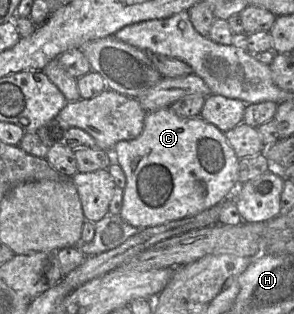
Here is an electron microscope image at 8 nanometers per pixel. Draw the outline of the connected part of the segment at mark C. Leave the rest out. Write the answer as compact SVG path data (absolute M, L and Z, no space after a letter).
M170 107L162 108L153 112L148 112L144 121L144 128L141 134L135 139L122 140L117 142L113 150L109 151L109 153L112 154L113 161L120 165L126 178L126 185L124 187L122 199L122 207L119 212L119 216L128 224L139 229L150 226L157 226L170 221L179 220L199 214L206 209L221 204L224 200L230 199L230 197L235 193L238 186L239 158L237 158L234 150L229 145L225 134L213 124L206 122L200 116L180 117Z

